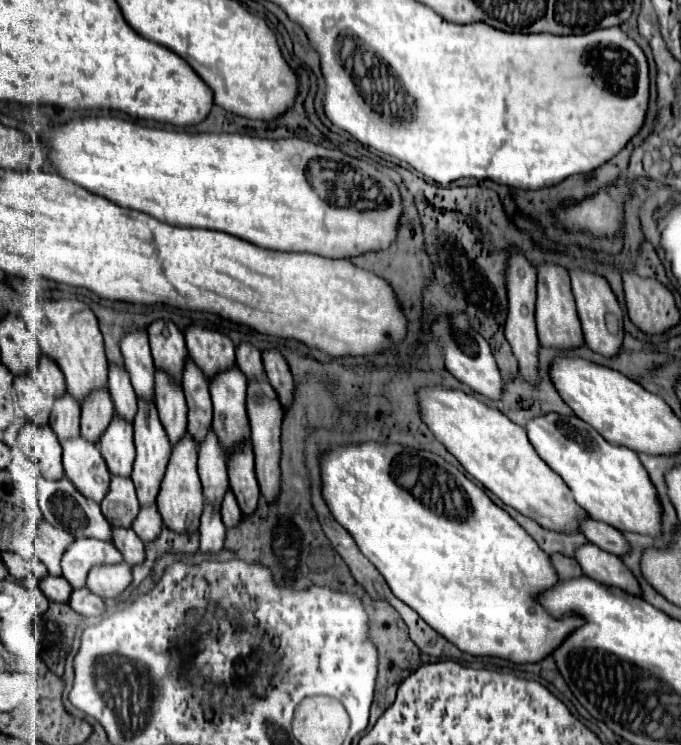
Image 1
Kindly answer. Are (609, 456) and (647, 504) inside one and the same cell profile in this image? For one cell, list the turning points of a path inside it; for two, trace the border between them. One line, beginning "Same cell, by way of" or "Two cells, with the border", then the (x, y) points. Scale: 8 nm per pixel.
Same cell, by way of (628, 459)

